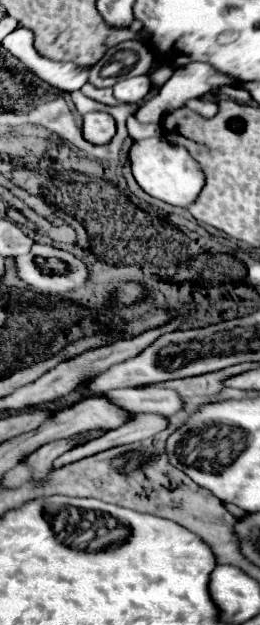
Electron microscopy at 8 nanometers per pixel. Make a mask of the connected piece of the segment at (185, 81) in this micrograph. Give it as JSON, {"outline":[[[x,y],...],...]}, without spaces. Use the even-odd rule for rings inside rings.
{"outline":[[[203,62],[187,64],[173,72],[161,90],[137,110],[135,118],[141,124],[159,124],[165,114],[179,110],[187,100],[201,98],[223,84],[229,84],[229,76],[215,70],[213,66]]]}

